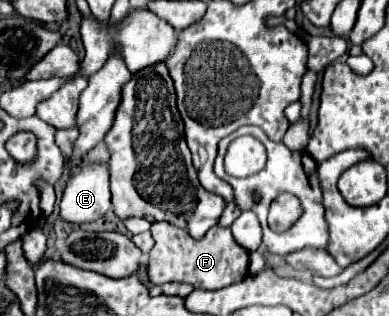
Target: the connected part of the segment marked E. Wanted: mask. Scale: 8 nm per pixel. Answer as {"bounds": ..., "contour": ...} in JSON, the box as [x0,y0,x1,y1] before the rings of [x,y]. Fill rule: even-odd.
{"bounds":[61,162,109,222],"contour":[[[91,162],[67,182],[61,200],[61,218],[91,222],[101,218],[109,208],[109,168],[105,162]]]}

